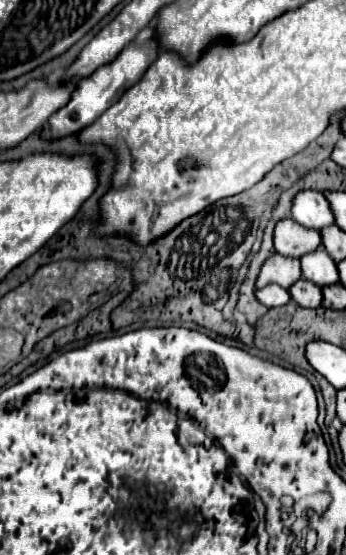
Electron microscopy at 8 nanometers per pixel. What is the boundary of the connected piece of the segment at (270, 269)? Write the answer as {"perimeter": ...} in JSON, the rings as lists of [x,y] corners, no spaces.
{"perimeter":[[[275,252],[263,262],[255,286],[261,288],[261,286],[275,282],[283,288],[289,288],[293,282],[297,282],[297,278],[301,278],[299,258],[285,258],[285,256]]]}

